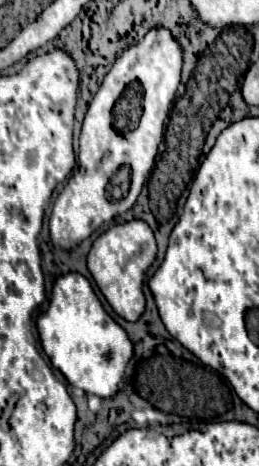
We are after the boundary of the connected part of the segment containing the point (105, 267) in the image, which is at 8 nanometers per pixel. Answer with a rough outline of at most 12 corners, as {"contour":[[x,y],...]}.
{"contour":[[139,218],[93,242],[87,268],[113,312],[145,310],[153,230]]}

